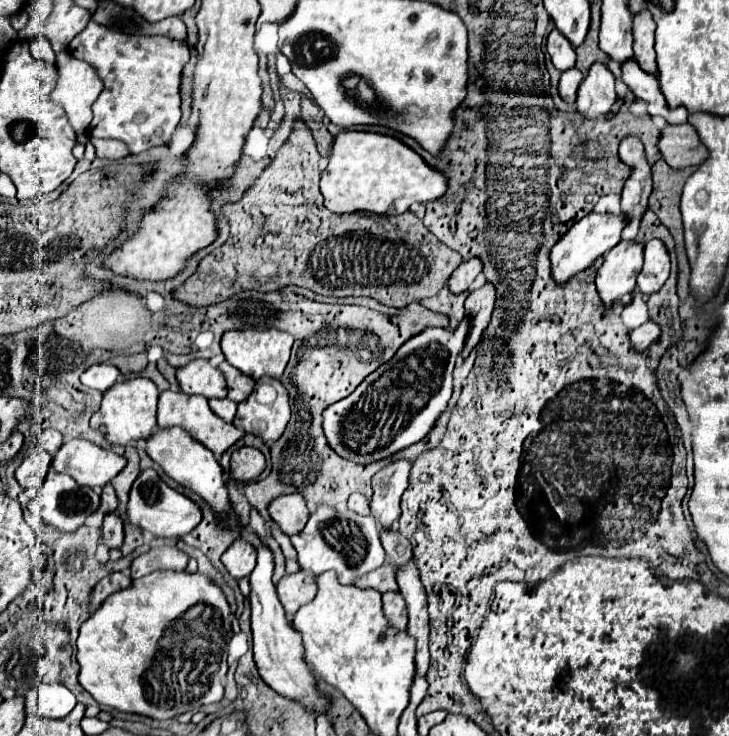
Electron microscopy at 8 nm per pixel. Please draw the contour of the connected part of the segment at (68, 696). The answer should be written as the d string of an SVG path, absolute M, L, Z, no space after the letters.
M43 684L39 686L39 716L43 718L63 718L75 708L77 700L69 688L63 684Z

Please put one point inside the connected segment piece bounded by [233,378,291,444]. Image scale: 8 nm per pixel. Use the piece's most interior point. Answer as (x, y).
(268, 420)

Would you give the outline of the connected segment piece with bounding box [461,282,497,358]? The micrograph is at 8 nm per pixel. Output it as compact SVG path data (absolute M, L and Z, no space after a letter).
M485 282L483 286L469 292L469 298L465 300L465 310L471 316L473 324L471 324L465 348L461 352L461 358L465 358L471 352L471 348L481 340L481 334L487 328L489 318L493 314L495 300L497 300L497 288L491 282Z

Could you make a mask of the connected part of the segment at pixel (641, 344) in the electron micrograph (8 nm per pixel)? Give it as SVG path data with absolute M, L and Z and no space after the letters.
M645 322L643 326L639 326L639 328L635 328L635 330L629 332L629 342L631 342L633 350L641 352L641 350L645 350L649 346L649 342L653 342L659 336L659 332L661 330L659 330L657 324Z

